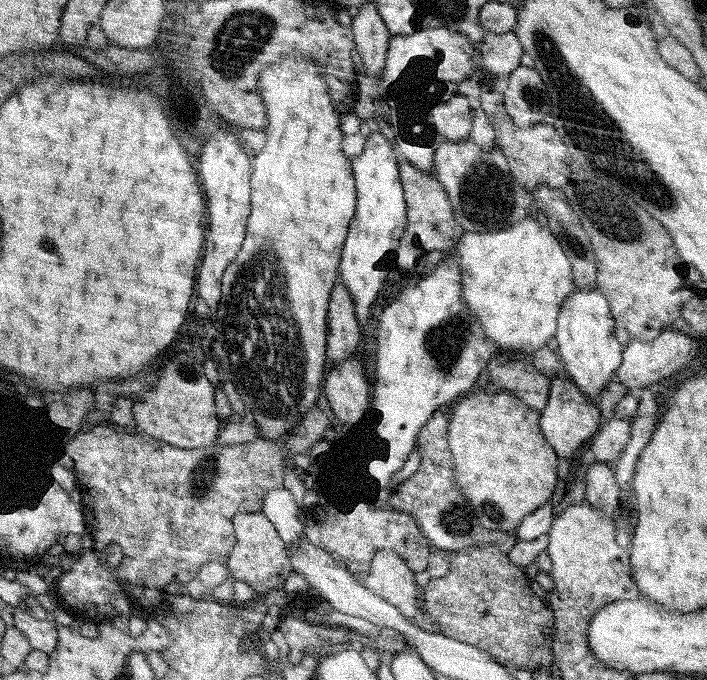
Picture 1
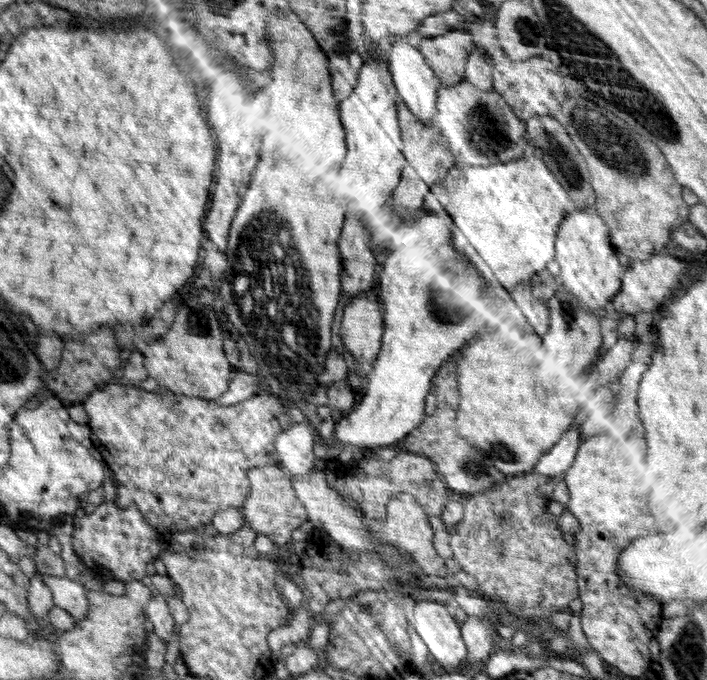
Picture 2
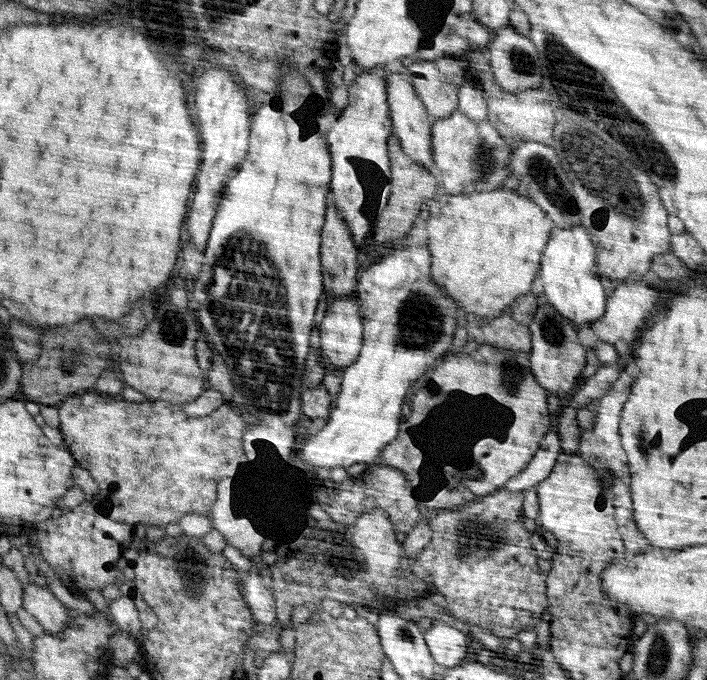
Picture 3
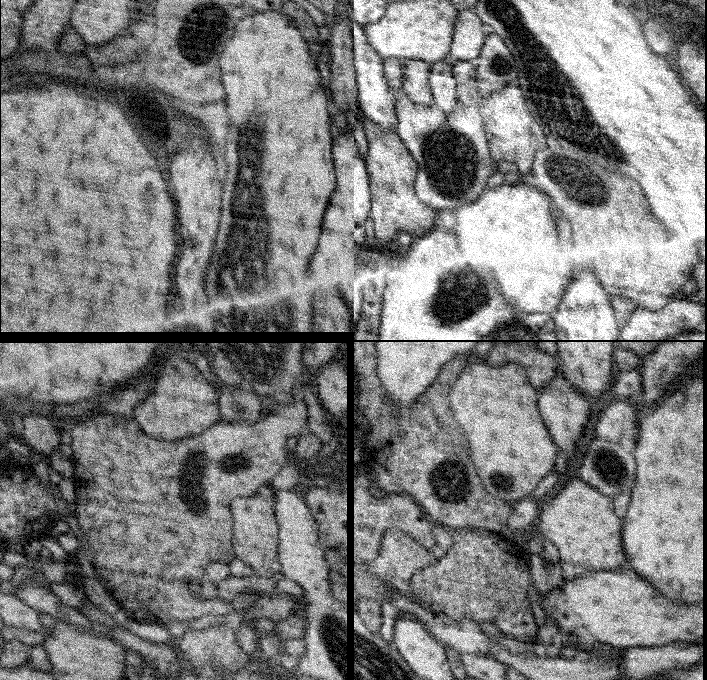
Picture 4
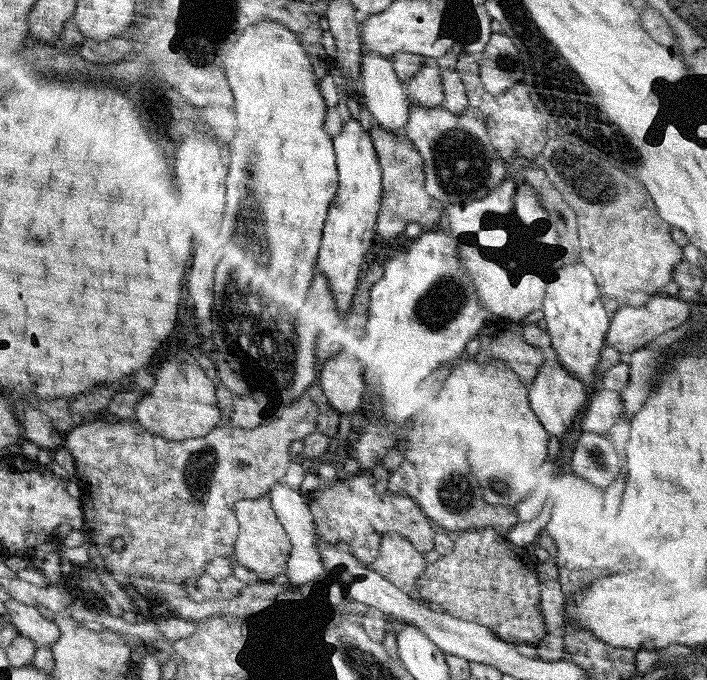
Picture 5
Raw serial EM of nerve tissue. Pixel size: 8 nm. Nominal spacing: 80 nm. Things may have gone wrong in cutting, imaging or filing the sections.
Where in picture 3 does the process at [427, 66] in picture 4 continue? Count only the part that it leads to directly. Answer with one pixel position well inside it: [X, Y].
[438, 82]

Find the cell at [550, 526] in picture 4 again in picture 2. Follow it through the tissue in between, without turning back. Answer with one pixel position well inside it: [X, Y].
[610, 504]

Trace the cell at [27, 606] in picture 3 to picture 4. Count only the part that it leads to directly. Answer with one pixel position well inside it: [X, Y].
[14, 613]

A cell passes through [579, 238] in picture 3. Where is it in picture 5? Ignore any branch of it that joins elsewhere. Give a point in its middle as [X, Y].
[576, 321]

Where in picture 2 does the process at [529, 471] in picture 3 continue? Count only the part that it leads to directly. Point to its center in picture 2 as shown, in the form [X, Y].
[560, 458]

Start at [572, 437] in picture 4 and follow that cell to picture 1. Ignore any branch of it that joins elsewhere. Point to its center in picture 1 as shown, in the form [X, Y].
[570, 420]

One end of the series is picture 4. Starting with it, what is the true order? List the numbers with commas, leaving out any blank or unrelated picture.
4, 5, 1, 2, 3

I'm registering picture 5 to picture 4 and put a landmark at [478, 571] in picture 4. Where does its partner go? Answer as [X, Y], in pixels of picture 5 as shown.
[480, 575]

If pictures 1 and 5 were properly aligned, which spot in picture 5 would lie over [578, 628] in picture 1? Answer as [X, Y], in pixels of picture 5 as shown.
[584, 602]

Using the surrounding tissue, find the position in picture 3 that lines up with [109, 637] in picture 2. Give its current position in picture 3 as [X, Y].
[77, 643]

